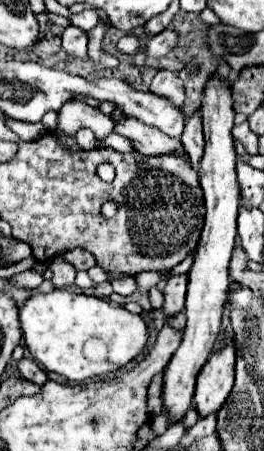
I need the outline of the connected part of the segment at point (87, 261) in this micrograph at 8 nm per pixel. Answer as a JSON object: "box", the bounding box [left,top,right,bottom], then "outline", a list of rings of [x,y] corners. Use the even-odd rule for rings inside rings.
{"box":[63,249,97,271],"outline":[[[73,249],[73,251],[67,251],[67,253],[63,255],[63,259],[69,261],[69,263],[73,263],[75,269],[85,269],[85,271],[97,263],[95,257],[93,257],[89,251],[85,251],[85,249]]]}

